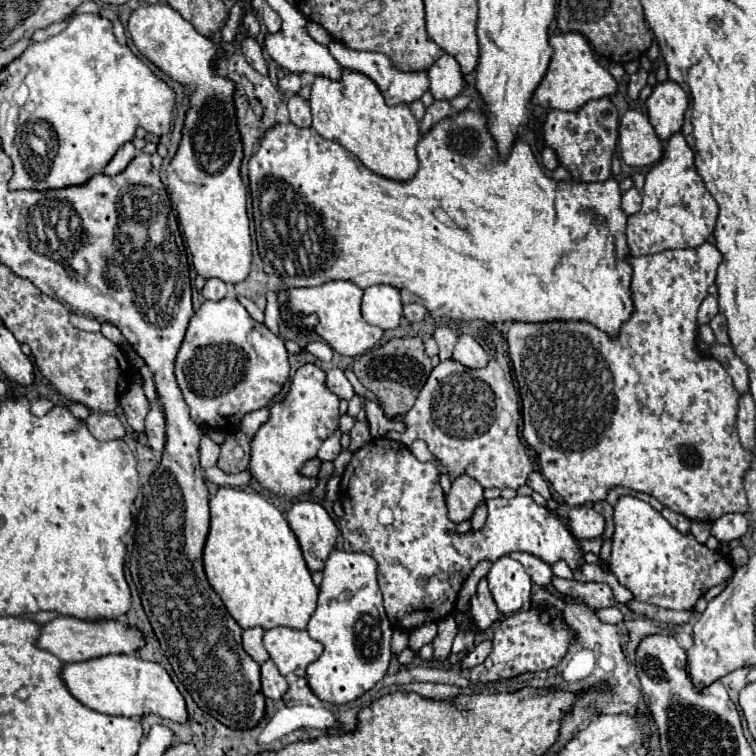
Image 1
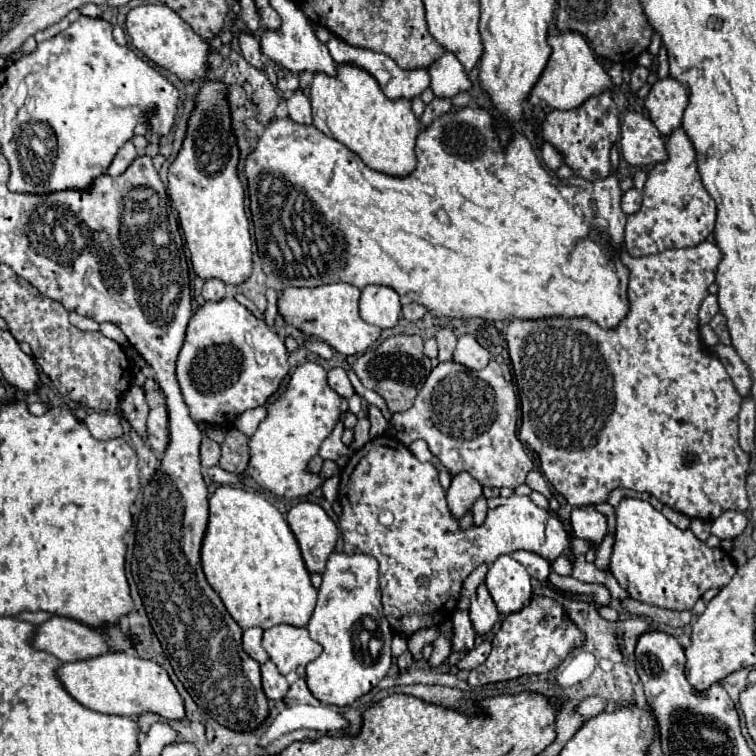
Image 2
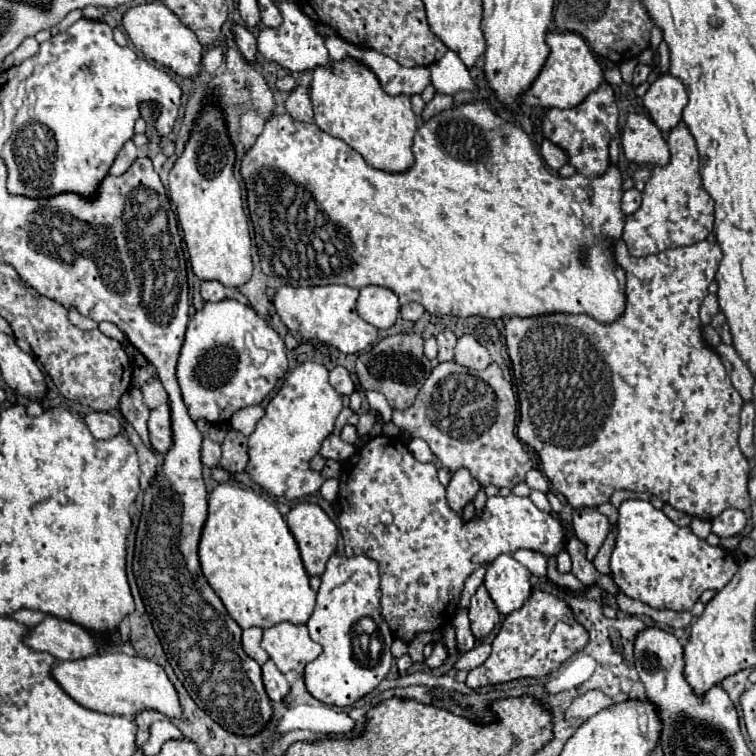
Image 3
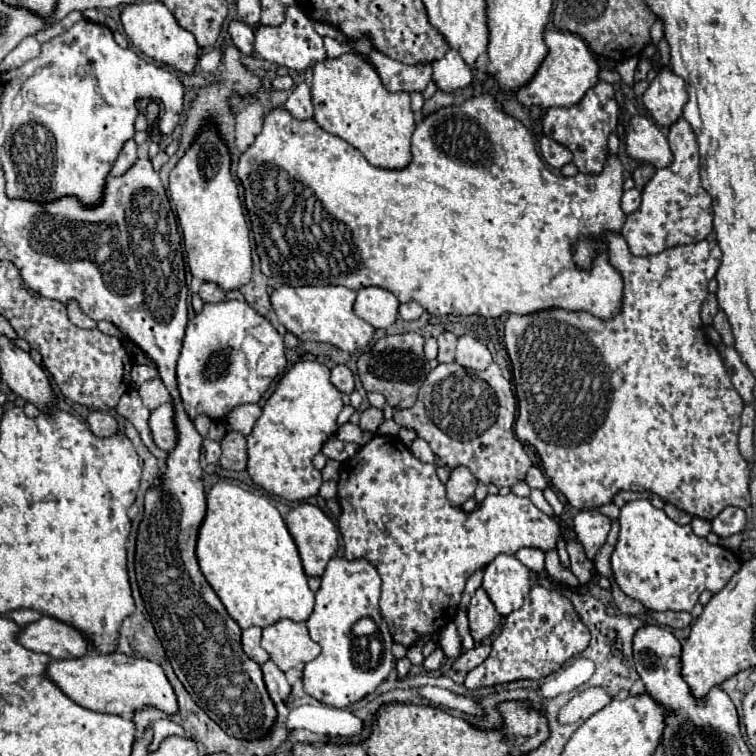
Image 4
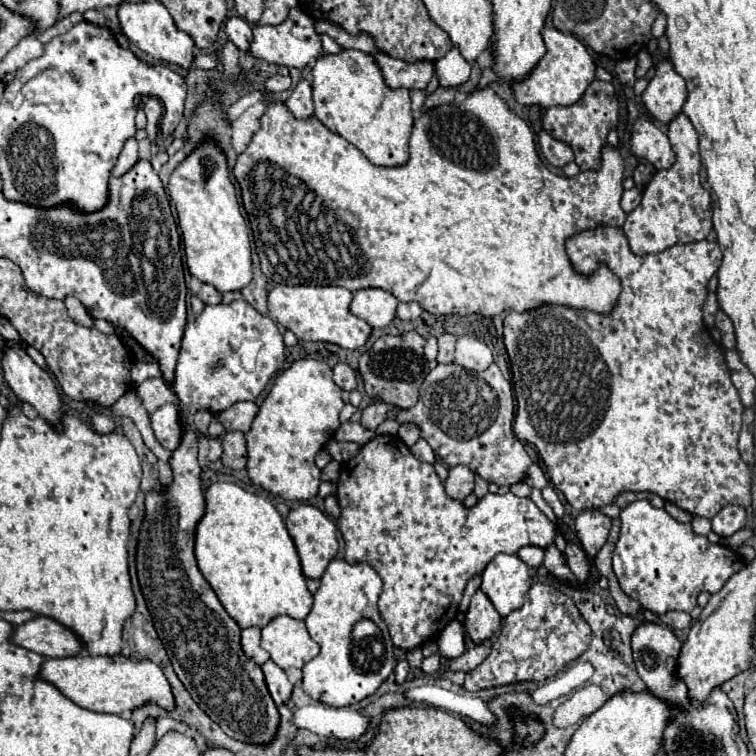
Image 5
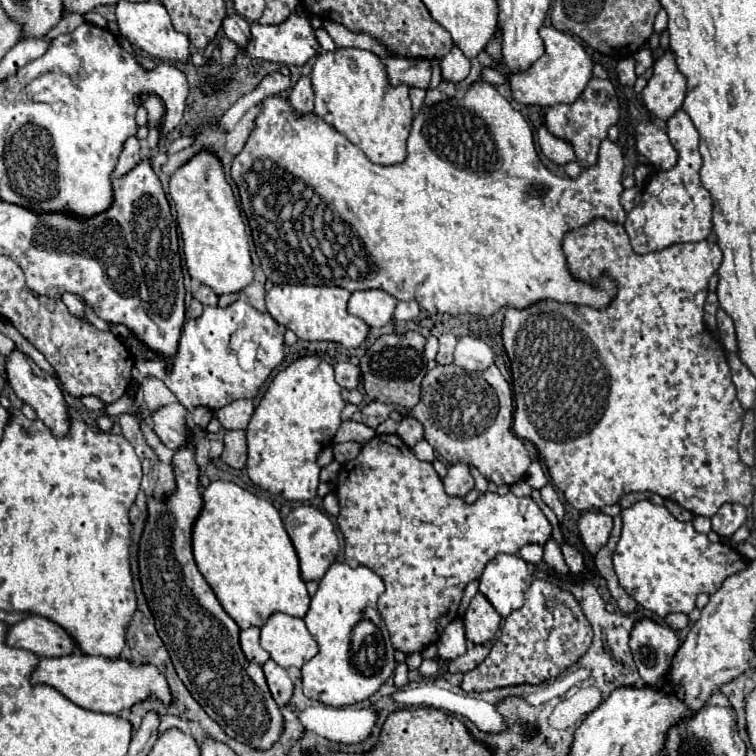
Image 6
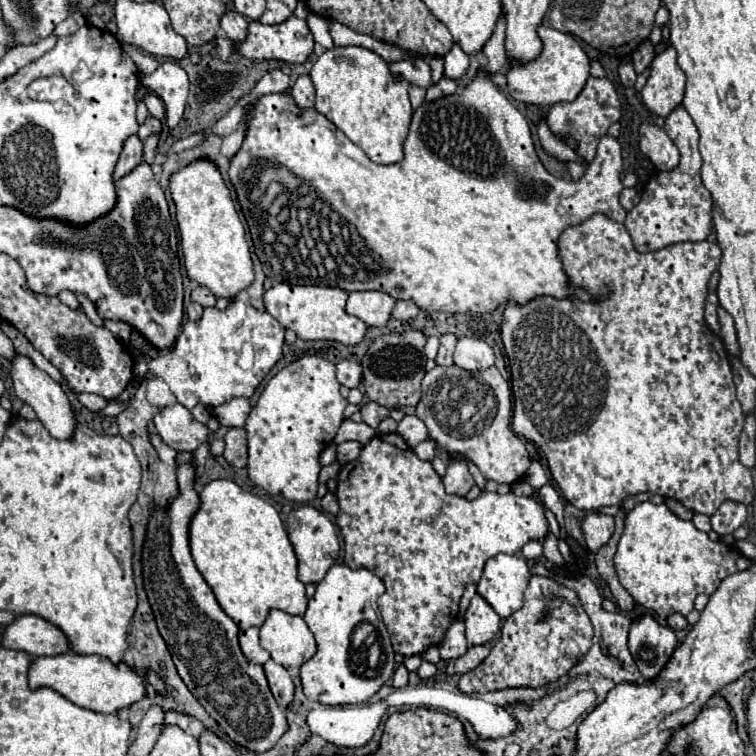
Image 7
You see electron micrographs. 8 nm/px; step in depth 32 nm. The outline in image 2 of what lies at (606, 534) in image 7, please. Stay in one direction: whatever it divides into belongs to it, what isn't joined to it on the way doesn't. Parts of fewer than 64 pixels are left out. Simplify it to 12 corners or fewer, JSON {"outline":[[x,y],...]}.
{"outline":[[594,506],[572,510],[574,536],[590,542],[586,560],[608,534],[606,516]]}

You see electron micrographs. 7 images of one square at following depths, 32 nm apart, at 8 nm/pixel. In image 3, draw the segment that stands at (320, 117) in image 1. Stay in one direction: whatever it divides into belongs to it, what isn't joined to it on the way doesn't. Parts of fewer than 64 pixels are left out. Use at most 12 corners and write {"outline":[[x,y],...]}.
{"outline":[[354,58],[316,66],[314,122],[378,170],[414,164],[410,96]]}

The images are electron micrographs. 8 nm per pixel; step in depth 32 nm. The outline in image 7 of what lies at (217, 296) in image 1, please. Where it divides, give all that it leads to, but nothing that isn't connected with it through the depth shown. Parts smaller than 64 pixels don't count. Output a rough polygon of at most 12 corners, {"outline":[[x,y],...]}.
{"outline":[[204,286],[194,288],[190,298],[208,308],[216,302],[214,294]]}

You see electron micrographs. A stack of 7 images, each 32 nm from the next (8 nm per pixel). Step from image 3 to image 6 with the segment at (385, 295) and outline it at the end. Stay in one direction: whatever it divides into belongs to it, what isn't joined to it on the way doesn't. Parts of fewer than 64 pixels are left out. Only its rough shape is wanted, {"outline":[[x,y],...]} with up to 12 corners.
{"outline":[[384,290],[352,292],[348,312],[368,326],[392,320],[396,298]]}

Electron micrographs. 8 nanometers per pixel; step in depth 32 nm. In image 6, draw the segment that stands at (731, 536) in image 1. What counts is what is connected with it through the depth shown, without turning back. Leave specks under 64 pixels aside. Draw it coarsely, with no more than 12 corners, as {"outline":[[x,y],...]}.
{"outline":[[722,504],[712,516],[718,536],[732,536],[746,522],[742,504]]}

